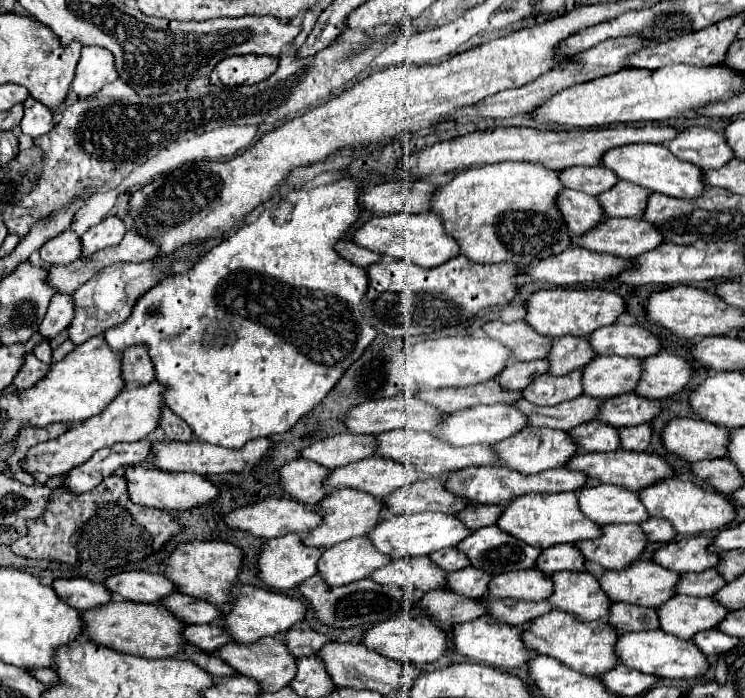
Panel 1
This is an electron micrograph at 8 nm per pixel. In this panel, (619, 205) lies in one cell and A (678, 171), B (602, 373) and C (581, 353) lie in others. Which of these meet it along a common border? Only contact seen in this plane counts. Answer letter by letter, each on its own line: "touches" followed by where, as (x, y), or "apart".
A: touches (637, 184)
B: apart
C: apart

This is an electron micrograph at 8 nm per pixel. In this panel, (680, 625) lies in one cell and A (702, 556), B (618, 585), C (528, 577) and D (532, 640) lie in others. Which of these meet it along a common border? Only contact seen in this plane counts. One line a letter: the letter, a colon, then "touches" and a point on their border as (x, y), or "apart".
A: apart
B: touches (666, 602)
C: apart
D: apart

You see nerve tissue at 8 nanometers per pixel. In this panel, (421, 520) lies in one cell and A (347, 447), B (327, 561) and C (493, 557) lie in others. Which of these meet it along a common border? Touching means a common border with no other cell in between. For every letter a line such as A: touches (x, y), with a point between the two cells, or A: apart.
A: apart
B: touches (377, 549)
C: touches (463, 539)

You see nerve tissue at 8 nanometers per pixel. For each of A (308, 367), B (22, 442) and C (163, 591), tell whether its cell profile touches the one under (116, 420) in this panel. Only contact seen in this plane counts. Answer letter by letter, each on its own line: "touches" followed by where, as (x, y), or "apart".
A: touches (164, 392)
B: touches (34, 446)
C: apart

